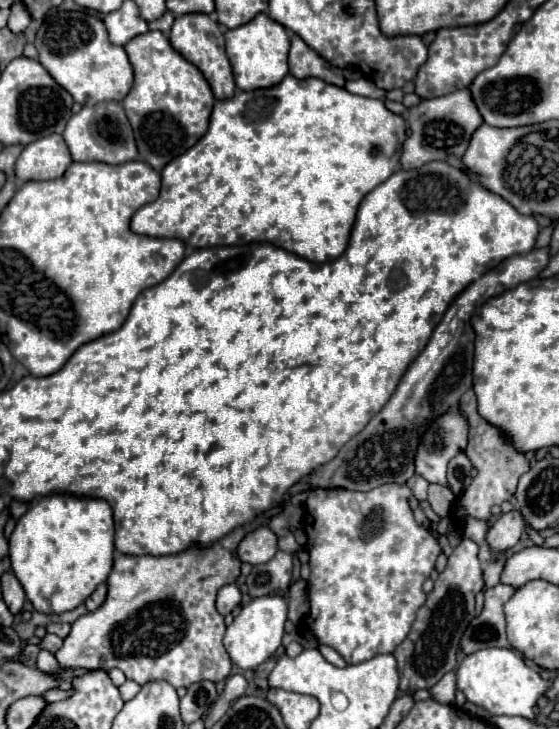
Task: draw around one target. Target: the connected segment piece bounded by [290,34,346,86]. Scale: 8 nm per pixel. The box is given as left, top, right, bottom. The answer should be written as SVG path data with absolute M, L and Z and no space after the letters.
M296 34L292 36L292 48L290 48L290 74L300 80L302 78L320 78L326 84L334 84L334 86L344 86L344 82L346 82L340 68L326 64Z

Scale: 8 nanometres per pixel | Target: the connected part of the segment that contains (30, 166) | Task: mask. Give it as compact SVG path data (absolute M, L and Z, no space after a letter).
M50 134L30 142L16 162L16 176L28 180L54 180L60 178L72 164L70 150L60 134Z

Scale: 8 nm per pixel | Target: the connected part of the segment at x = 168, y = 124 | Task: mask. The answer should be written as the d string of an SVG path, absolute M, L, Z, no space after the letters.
M148 30L146 34L136 36L134 40L130 40L124 46L124 50L134 68L134 86L128 92L128 96L122 100L122 106L132 124L140 158L144 162L148 162L154 170L162 170L172 158L176 158L182 152L186 152L188 148L192 148L206 134L208 118L210 118L216 98L210 92L210 84L206 82L202 72L198 72L198 68L194 64L190 64L182 54L176 52L172 48L170 40L160 30Z

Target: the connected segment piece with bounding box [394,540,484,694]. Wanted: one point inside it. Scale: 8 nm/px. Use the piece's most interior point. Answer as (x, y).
(429, 651)

